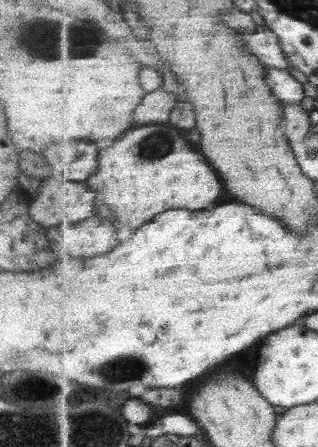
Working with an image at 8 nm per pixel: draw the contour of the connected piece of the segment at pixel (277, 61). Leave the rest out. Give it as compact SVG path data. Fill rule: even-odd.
M261 28L258 32L252 30L238 30L238 32L248 42L248 50L260 56L260 60L267 66L292 69L292 64L284 52L284 46L274 30Z

